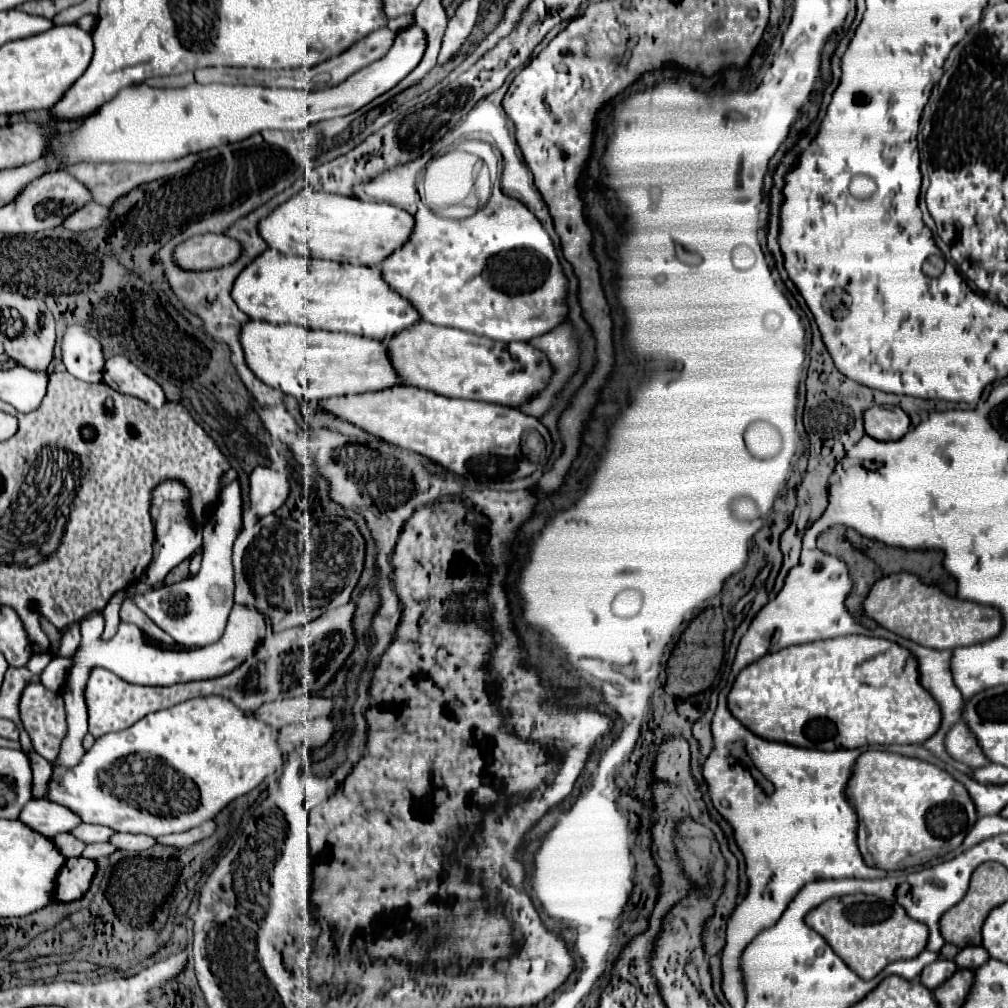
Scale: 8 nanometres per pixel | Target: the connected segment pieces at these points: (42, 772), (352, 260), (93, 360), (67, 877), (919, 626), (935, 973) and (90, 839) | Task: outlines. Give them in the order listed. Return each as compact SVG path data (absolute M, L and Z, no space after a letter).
M26 753L31 761L31 768L33 772L33 796L34 798L41 798L46 795L48 791L48 783L52 776L52 765L37 753Z
M306 185L286 203L274 207L260 223L258 233L268 247L284 255L306 255L350 265L372 267L404 245L414 229L414 217L388 203L368 203L356 197L314 193Z
M72 325L66 329L62 339L62 353L66 369L88 383L98 383L102 379L102 351L98 335L88 325Z
M84 857L66 859L66 863L62 865L56 877L56 889L52 893L54 901L64 903L64 901L80 899L88 891L94 871L96 871L94 861L86 861Z
M896 573L878 579L866 595L862 607L864 613L880 627L930 649L952 651L956 647L976 645L996 637L1002 629L1002 617L994 607L948 597L938 587L920 583L912 573Z
M938 959L938 961L934 961L932 965L924 967L918 979L920 979L920 983L922 983L926 989L934 991L940 983L944 983L946 979L950 979L954 971L956 971L956 965L954 965L952 961Z
M78 825L76 829L70 831L76 839L80 839L82 843L90 845L90 843L102 843L102 841L108 841L108 837L114 833L112 829L106 829L106 827L100 827L100 825Z

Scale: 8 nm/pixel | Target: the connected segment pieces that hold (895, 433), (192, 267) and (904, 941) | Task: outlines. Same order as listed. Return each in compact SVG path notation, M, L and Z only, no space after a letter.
M870 407L864 413L864 429L876 441L894 441L908 433L910 417L900 407Z
M222 233L194 235L182 241L174 251L174 263L184 271L206 271L230 265L238 259L240 245Z
M844 895L832 897L820 903L806 915L806 925L820 933L834 953L854 971L860 979L876 977L886 965L916 957L926 949L928 929L924 923L918 923L906 915L906 911L896 901L876 899L872 895Z

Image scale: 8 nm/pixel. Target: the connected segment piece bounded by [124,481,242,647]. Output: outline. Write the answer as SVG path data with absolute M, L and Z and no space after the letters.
M232 481L218 499L216 517L204 527L204 557L202 569L194 579L184 579L174 585L152 589L146 593L124 593L124 599L132 599L162 631L174 637L184 647L206 647L216 643L226 627L230 609L234 605L232 583L232 543L242 529L242 497L238 481Z

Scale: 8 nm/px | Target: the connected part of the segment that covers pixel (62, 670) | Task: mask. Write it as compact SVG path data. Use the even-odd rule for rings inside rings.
M54 657L46 669L40 673L40 683L44 687L50 687L54 691L60 691L62 685L64 685L64 679L66 679L66 673L72 665L72 659L60 659L60 657Z

